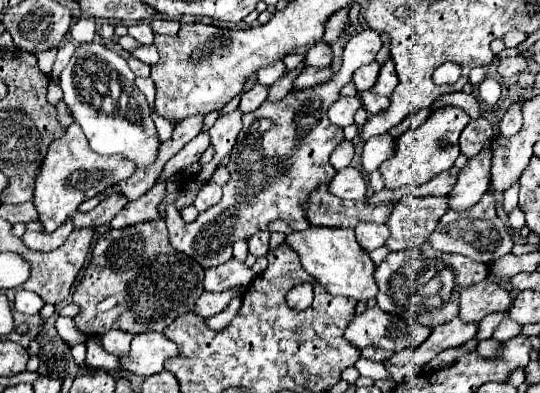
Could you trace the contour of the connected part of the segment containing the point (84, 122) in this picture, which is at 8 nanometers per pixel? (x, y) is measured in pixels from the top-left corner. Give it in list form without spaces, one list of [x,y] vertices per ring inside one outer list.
[[[86,43],[78,45],[70,63],[64,67],[60,75],[60,87],[64,91],[64,103],[72,109],[72,117],[80,123],[82,131],[86,133],[90,147],[96,153],[106,153],[106,155],[122,155],[124,159],[130,159],[136,163],[136,167],[150,167],[158,159],[158,149],[160,149],[160,137],[154,127],[154,121],[150,117],[150,107],[144,97],[144,93],[136,87],[134,83],[134,73],[130,71],[128,63],[116,55],[114,51],[106,49],[100,43]]]

